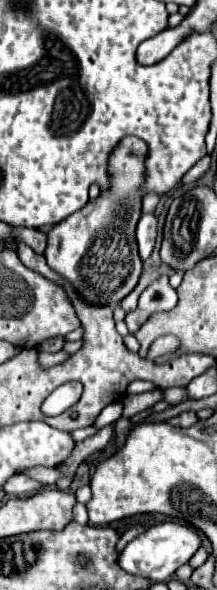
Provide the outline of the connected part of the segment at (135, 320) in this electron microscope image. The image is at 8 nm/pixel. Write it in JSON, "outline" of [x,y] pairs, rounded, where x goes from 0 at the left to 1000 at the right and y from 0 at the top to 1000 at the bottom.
{"outline":[[[737,466],[719,476],[700,476],[645,500],[636,507],[636,520],[581,534],[581,551],[599,558],[599,564],[627,564],[627,558],[645,558],[691,534],[710,531],[747,531],[747,527],[783,527],[811,520],[811,493],[802,486],[774,480],[774,466]]]}

